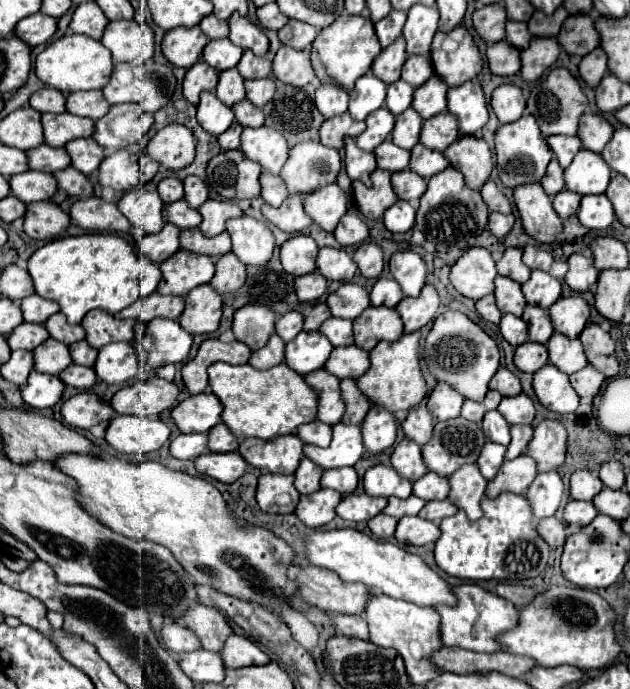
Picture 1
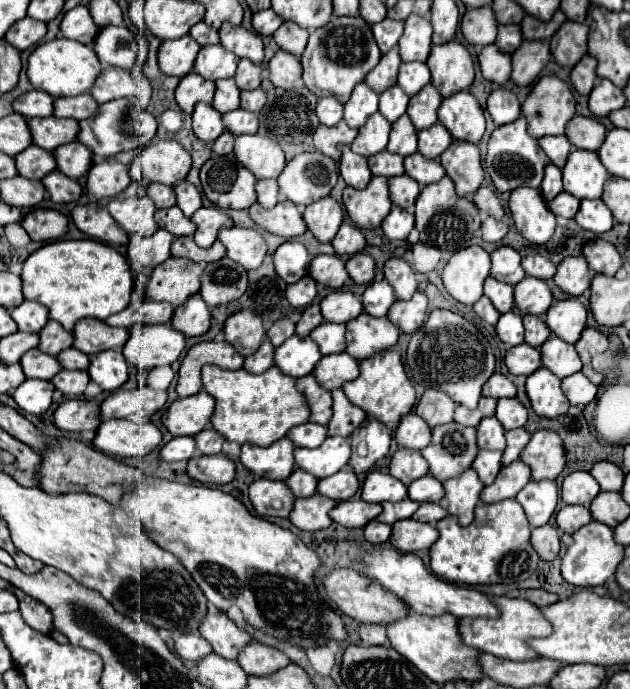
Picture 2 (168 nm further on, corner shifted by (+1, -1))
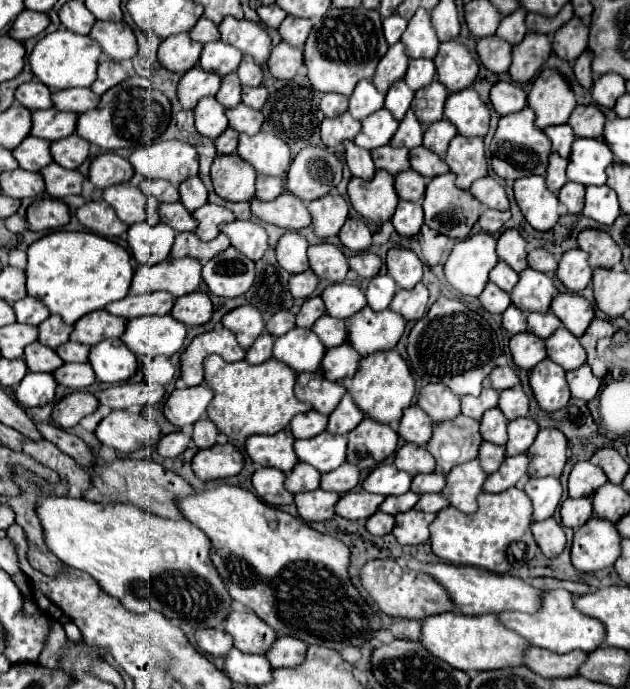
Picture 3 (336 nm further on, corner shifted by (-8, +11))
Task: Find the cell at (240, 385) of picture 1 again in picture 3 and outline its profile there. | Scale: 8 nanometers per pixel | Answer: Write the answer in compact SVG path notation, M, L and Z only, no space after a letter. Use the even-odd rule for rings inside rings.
M212 354L204 360L204 382L214 388L208 416L230 440L240 436L248 438L252 434L276 434L284 430L296 414L312 410L312 404L300 402L294 396L296 372L276 358L252 366L246 360L232 364Z

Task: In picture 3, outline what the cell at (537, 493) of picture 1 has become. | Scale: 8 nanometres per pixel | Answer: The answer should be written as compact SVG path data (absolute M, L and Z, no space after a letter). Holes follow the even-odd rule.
M554 476L546 478L530 478L524 486L524 492L530 496L534 504L534 520L550 518L562 498L562 484Z

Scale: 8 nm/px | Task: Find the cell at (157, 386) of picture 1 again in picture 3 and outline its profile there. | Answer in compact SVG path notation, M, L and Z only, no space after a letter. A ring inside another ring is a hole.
M124 382L118 386L110 386L98 398L100 404L110 406L112 410L126 410L130 406L150 406L160 402L164 396L164 386L150 382Z

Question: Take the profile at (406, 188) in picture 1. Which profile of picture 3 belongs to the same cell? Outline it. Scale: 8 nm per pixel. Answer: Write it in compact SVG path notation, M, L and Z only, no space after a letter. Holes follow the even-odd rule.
M404 170L396 174L396 192L402 200L420 202L426 190L426 178L414 170Z

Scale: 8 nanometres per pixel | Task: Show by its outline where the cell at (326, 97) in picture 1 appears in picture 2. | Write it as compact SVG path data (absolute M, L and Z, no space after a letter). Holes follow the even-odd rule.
M319 98L317 100L317 118L325 126L333 126L343 118L343 104L335 98Z

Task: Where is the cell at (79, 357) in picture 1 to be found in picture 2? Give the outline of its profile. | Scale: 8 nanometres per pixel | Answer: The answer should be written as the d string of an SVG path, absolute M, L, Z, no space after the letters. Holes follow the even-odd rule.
M75 348L63 350L61 354L57 354L57 360L65 370L85 370L89 366L89 356Z

